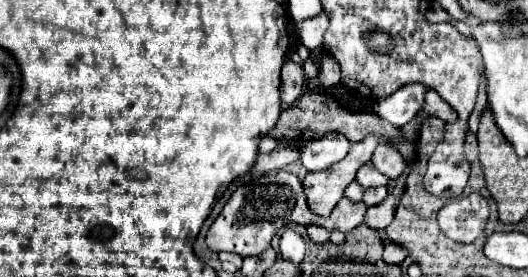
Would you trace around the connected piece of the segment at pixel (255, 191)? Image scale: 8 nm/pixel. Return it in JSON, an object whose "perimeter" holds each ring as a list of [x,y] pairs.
{"perimeter":[[[275,171],[275,173],[269,173],[261,181],[253,181],[253,183],[237,187],[237,191],[231,195],[227,205],[223,207],[221,215],[215,219],[215,223],[207,231],[207,245],[211,251],[231,251],[241,257],[255,257],[255,255],[261,255],[265,249],[269,249],[273,235],[289,223],[299,223],[305,227],[319,225],[319,227],[325,227],[327,231],[337,229],[337,231],[349,233],[359,223],[363,223],[365,211],[367,211],[365,203],[355,205],[343,197],[333,209],[331,217],[327,219],[319,217],[309,211],[299,177],[287,171]]]}

